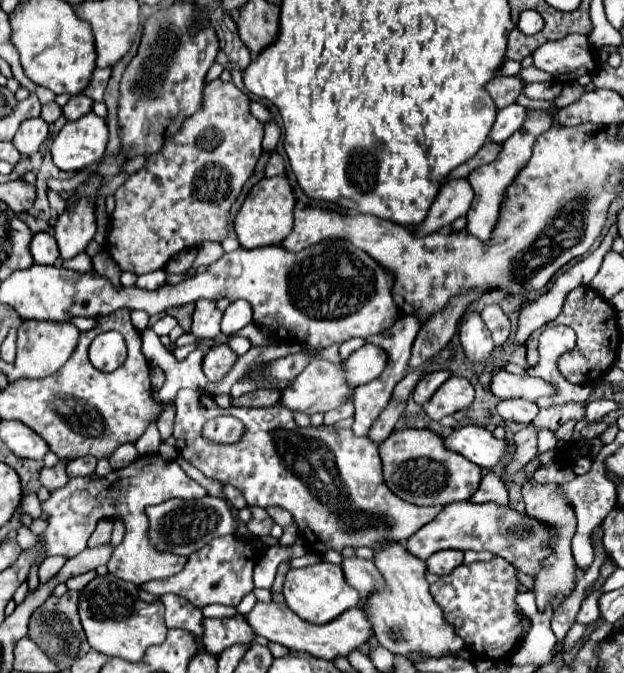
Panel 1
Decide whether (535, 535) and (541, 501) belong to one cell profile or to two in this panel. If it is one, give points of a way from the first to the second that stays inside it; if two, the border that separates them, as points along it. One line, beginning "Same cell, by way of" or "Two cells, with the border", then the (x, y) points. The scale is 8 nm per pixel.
Two cells, with the border (526, 514), (534, 518), (534, 521), (539, 521), (540, 525), (550, 529), (550, 538), (546, 543), (547, 555), (542, 557), (541, 567), (534, 575)

